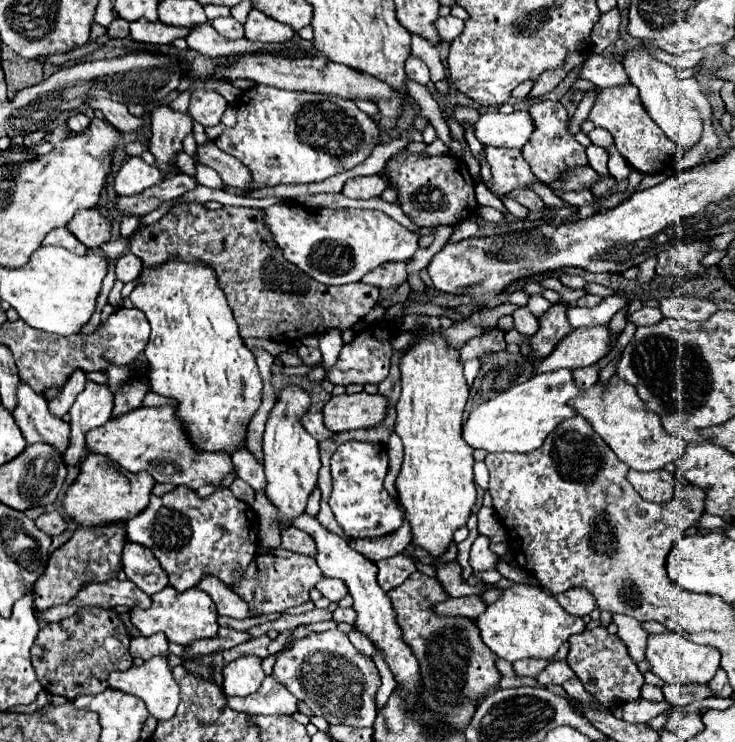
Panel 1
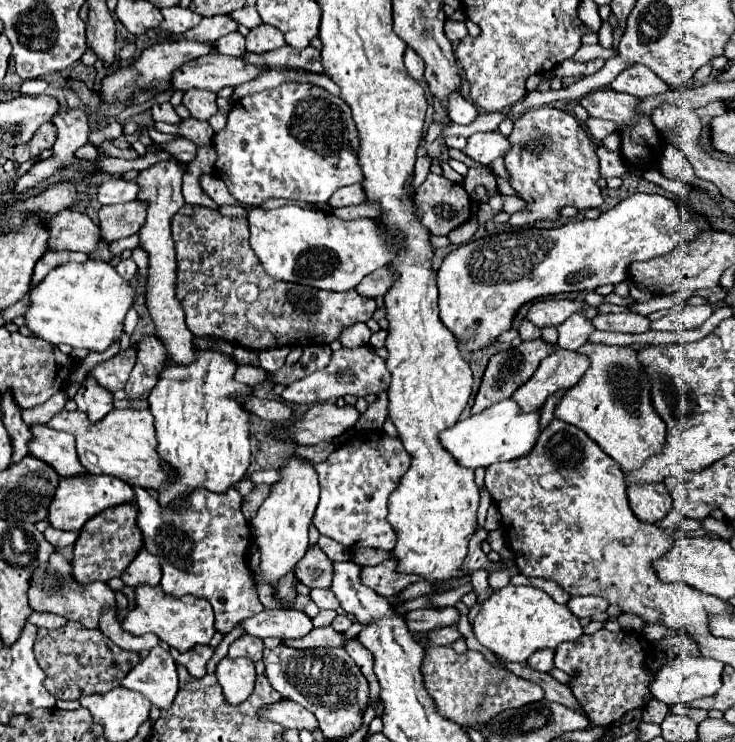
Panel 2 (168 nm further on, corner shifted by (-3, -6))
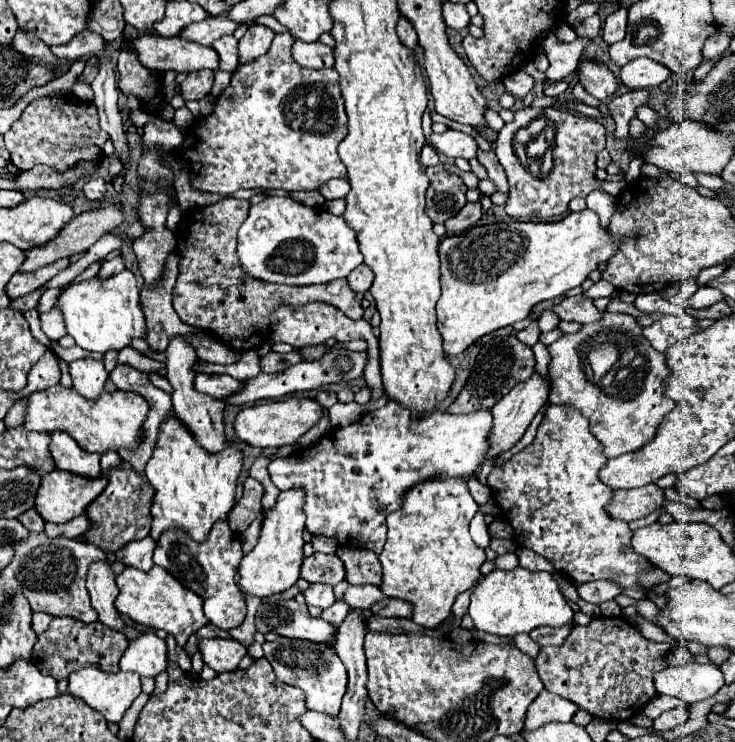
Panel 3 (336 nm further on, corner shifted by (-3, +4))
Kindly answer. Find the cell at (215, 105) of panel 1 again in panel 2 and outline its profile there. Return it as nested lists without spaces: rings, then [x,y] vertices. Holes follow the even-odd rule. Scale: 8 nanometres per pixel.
[[[188,90],[182,96],[182,104],[196,120],[208,120],[212,114],[218,112],[216,94],[210,90]]]

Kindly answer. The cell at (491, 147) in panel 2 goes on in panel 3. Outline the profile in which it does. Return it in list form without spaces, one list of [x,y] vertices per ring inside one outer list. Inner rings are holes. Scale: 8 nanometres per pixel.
[[[448,130],[444,134],[432,134],[432,146],[450,156],[450,158],[476,158],[478,152],[478,142],[464,134],[464,132],[456,132],[456,130]]]

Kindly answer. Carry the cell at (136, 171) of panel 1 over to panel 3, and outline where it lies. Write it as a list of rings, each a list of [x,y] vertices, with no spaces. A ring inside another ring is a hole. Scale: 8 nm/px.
[[[90,178],[86,184],[84,184],[84,194],[90,198],[90,200],[102,200],[102,196],[106,194],[106,180],[104,178]]]

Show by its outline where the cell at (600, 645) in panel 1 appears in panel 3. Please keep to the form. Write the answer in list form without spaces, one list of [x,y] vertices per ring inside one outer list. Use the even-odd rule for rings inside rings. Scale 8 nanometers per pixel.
[[[598,616],[588,626],[574,626],[562,646],[542,648],[536,668],[544,688],[572,700],[594,718],[630,720],[656,696],[654,672],[666,668],[666,652],[676,644],[656,644],[640,634],[626,618]]]

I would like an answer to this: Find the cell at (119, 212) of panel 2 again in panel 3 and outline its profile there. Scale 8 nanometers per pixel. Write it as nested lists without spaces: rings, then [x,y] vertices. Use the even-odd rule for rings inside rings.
[[[118,204],[88,210],[76,216],[70,224],[66,224],[66,228],[62,230],[62,236],[58,236],[54,244],[46,244],[46,248],[34,248],[34,252],[26,252],[26,264],[22,264],[22,270],[30,272],[62,256],[84,252],[98,238],[122,226],[122,222],[124,222],[124,210]]]

